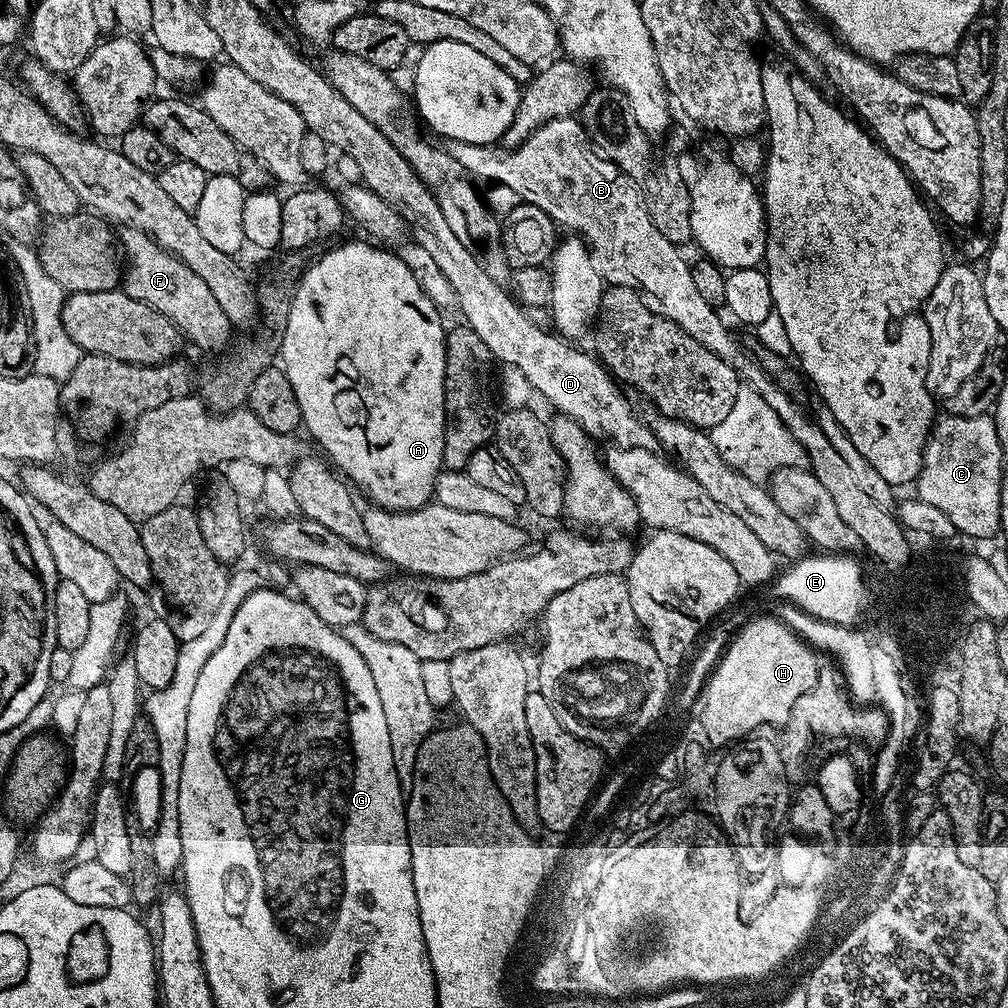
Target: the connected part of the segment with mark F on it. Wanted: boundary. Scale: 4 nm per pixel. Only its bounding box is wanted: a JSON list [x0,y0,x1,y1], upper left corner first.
[118,227,234,353]

